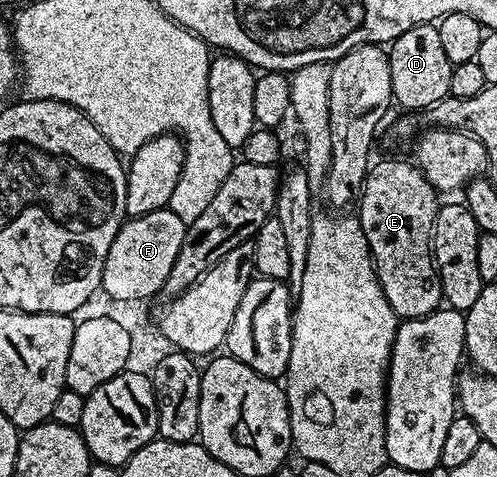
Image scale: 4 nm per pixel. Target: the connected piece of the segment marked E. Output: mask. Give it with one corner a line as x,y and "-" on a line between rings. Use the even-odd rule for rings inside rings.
410,159
378,160
370,165
358,193
357,219
361,230
365,230
385,302
393,306
400,321
421,318
444,303
433,251
435,219
441,200
423,171

